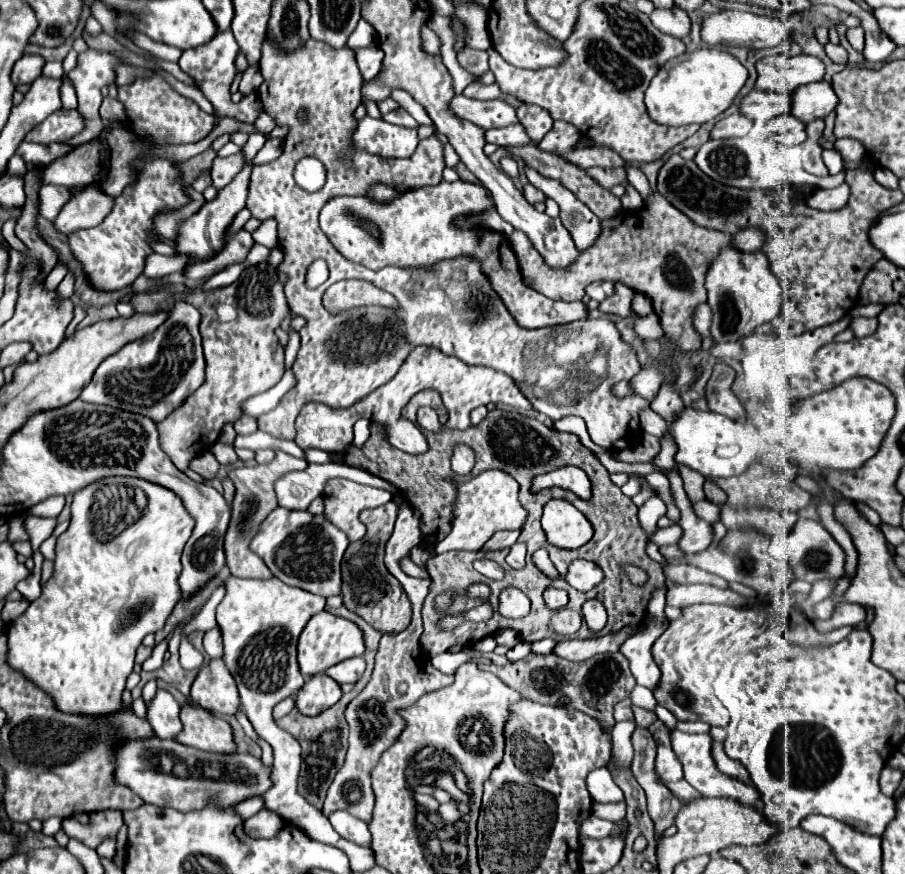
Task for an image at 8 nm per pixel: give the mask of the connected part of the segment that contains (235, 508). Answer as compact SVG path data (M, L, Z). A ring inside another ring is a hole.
M276 452L276 458L270 464L258 464L252 468L236 468L228 476L232 478L236 486L236 496L232 502L232 520L226 532L224 540L224 550L226 550L226 566L232 576L240 578L272 578L268 568L262 564L262 560L250 550L248 540L252 540L252 532L260 526L260 520L264 520L264 514L272 512L276 508L276 496L274 496L274 482L284 476L286 472L305 470L306 460L294 458L284 452Z

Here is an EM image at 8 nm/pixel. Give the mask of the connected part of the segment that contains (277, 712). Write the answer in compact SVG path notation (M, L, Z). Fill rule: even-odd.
M290 696L290 698L286 698L286 700L282 700L282 702L278 702L276 706L273 708L273 718L278 720L278 718L282 718L282 716L286 716L290 710L294 708L294 698Z

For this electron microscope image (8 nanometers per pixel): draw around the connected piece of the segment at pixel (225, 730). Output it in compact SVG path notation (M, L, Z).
M188 702L180 708L180 722L182 722L182 732L174 738L176 742L210 752L236 750L230 724L214 716L212 712Z

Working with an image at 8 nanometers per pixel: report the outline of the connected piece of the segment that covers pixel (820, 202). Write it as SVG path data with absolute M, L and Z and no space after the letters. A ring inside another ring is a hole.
M842 184L838 188L832 190L814 190L812 194L808 194L806 204L814 210L840 210L850 196L850 188L848 184Z

